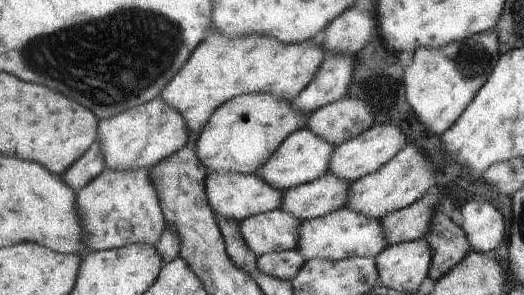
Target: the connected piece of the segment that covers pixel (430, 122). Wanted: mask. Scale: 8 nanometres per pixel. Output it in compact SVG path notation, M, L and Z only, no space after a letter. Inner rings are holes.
M490 29L438 48L420 47L413 54L412 63L404 68L402 75L406 101L418 121L440 136L455 123L486 82L499 57L497 34Z

